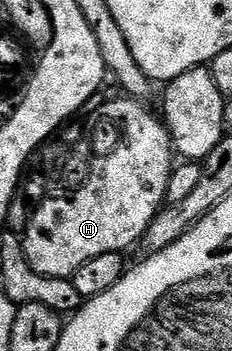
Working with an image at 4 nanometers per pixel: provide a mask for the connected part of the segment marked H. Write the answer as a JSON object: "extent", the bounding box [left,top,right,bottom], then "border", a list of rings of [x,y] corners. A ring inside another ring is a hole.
{"extent":[23,96,175,279],"border":[[[121,96],[118,102],[106,101],[104,105],[105,114],[113,114],[113,118],[121,118],[121,122],[125,122],[125,138],[121,138],[117,154],[93,170],[93,178],[89,178],[89,190],[85,190],[85,194],[81,194],[81,198],[77,198],[77,202],[73,202],[73,206],[69,206],[69,210],[57,218],[57,226],[53,226],[49,234],[41,234],[41,230],[23,230],[27,260],[31,268],[43,276],[72,279],[73,274],[87,264],[87,260],[104,254],[121,254],[128,246],[136,247],[166,201],[167,184],[175,165],[175,151],[164,121],[156,113],[148,114],[140,101],[125,96]]]}

